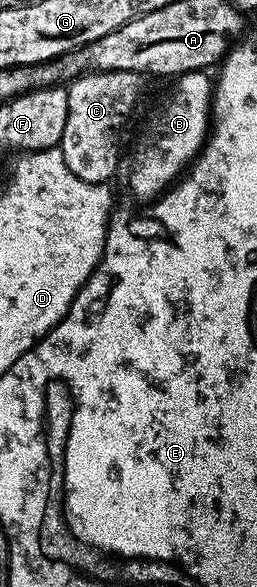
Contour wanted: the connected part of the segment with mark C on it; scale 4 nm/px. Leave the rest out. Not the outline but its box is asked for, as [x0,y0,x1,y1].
[59,70,144,184]

